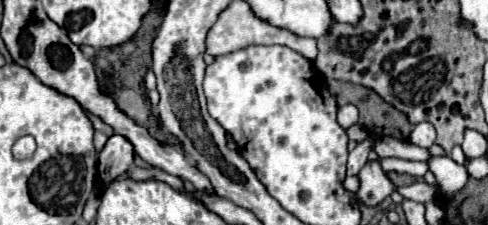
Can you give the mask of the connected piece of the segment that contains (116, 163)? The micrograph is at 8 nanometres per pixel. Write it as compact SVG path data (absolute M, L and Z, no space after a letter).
M124 136L108 138L104 150L98 154L98 174L96 174L96 190L104 192L104 188L116 178L124 176L134 160L134 148Z

